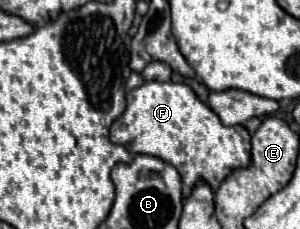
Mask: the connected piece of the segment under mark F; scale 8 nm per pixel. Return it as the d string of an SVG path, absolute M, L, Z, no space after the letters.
M146 81L128 91L126 103L126 111L110 127L110 141L126 147L132 155L144 153L174 165L182 175L182 191L186 195L196 179L204 179L212 189L218 189L234 169L250 163L250 135L246 127L224 127L218 115L184 83Z

